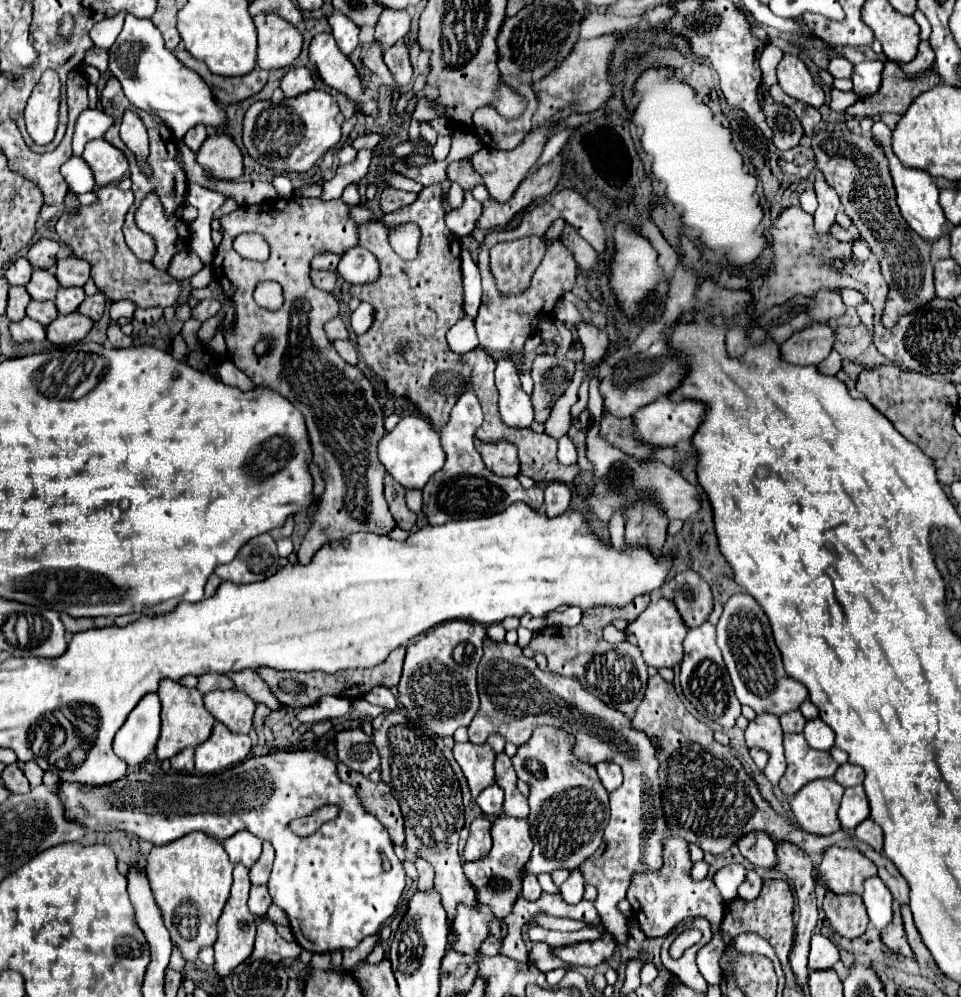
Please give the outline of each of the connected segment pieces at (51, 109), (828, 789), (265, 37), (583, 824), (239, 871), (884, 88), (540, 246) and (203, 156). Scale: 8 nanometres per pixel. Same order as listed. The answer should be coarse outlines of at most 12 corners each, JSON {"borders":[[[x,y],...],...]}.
{"borders":[[[44,72],[26,106],[30,138],[50,144],[58,128],[60,78]],[[832,778],[812,780],[790,808],[806,832],[840,830],[844,788]],[[276,14],[254,16],[258,66],[288,68],[302,34]],[[536,728],[512,764],[530,786],[524,874],[576,870],[610,818],[572,736]],[[248,868],[234,884],[214,944],[220,976],[252,954],[256,916],[248,910]],[[886,62],[876,94],[846,108],[850,116],[904,114],[940,82],[928,68],[916,76]],[[558,218],[544,236],[492,248],[490,264],[502,292],[520,292],[560,240]],[[228,134],[208,136],[200,166],[220,180],[242,176],[242,152]]]}

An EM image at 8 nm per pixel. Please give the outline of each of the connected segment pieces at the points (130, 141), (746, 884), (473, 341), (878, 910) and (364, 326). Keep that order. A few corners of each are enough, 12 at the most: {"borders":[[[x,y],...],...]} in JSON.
{"borders":[[[132,110],[124,112],[120,138],[140,166],[148,164],[148,134]],[[754,870],[738,888],[742,900],[756,900],[762,878]],[[474,318],[454,324],[448,344],[454,352],[464,354],[478,348]],[[878,876],[864,882],[864,906],[874,928],[892,920],[892,894]],[[362,302],[352,314],[352,330],[360,336],[372,326],[374,308]]]}

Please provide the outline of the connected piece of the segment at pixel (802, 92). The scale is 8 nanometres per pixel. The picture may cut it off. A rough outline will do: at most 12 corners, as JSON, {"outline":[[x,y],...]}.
{"outline":[[784,54],[780,88],[814,108],[824,104],[820,80],[800,56]]}

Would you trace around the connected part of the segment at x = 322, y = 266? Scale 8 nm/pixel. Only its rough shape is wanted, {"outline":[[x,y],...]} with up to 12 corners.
{"outline":[[320,252],[312,260],[314,270],[334,270],[340,254]]}

